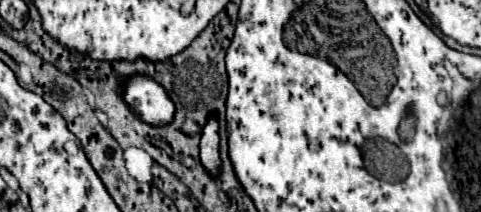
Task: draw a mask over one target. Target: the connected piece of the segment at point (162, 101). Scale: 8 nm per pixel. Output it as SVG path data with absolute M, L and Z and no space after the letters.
M134 76L126 82L124 100L148 124L164 126L172 122L174 104L164 88L146 76Z

